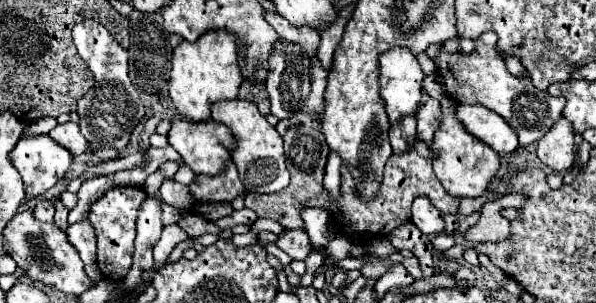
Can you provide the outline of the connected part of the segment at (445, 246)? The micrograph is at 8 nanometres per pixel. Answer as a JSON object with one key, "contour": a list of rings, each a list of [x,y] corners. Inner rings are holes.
{"contour":[[[441,233],[439,235],[431,235],[430,241],[433,249],[444,252],[453,246],[453,235]]]}

